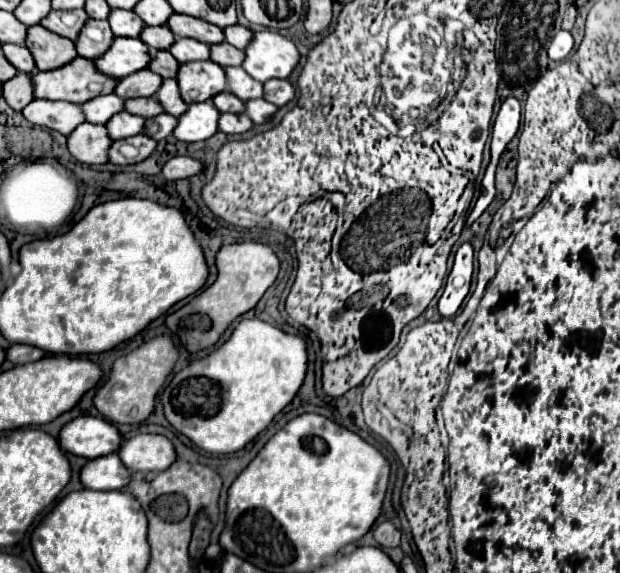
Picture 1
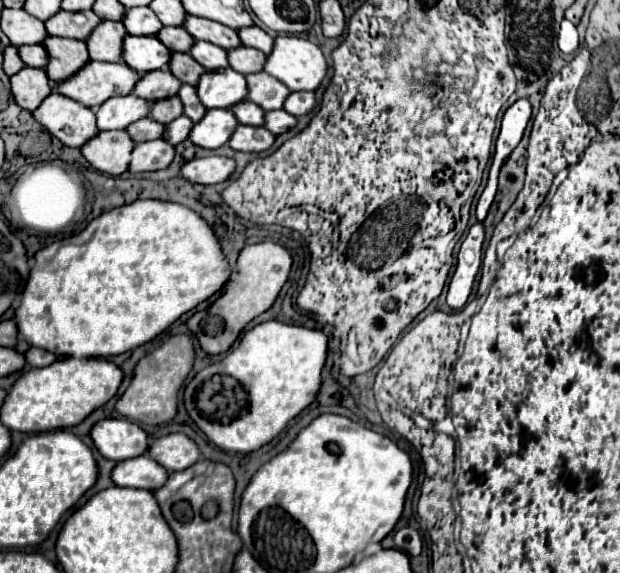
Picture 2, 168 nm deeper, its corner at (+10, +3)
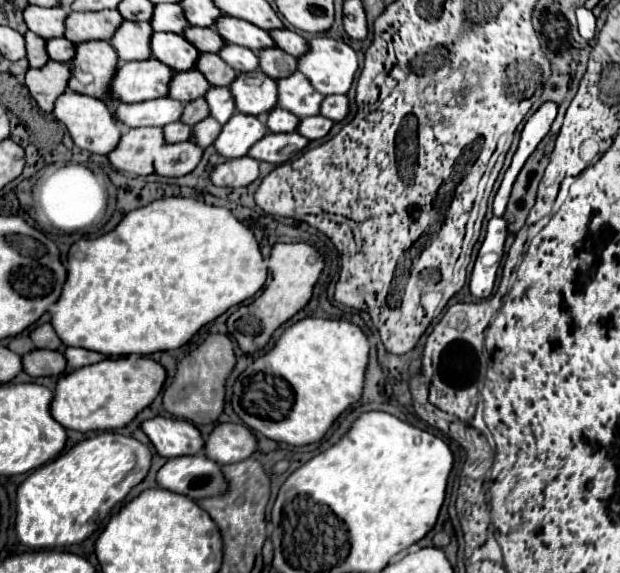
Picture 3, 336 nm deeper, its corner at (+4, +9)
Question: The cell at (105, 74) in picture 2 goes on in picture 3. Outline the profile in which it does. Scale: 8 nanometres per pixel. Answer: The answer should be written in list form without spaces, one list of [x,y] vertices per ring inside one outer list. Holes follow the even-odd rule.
[[[156,58],[142,62],[124,62],[110,84],[120,102],[146,102],[168,96],[174,70]]]

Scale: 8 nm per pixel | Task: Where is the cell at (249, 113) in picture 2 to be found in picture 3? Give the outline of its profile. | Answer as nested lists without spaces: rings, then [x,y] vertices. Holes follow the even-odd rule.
[[[274,108],[270,114],[268,114],[268,130],[270,132],[282,132],[282,134],[288,134],[288,132],[294,132],[298,128],[298,118],[294,114],[290,114],[288,110],[282,110],[282,108]]]

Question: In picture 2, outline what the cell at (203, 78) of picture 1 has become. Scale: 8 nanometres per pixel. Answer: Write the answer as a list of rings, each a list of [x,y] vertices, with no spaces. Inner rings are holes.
[[[218,68],[212,72],[206,70],[196,84],[198,100],[206,108],[230,108],[230,104],[244,100],[246,92],[244,76],[232,68]]]

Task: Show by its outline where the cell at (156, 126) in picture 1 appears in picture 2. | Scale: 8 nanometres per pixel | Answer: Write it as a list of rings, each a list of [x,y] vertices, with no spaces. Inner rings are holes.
[[[180,116],[180,118],[174,118],[172,122],[168,122],[168,126],[164,126],[164,140],[170,142],[170,144],[180,144],[182,140],[188,138],[188,132],[190,132],[190,126],[192,126],[192,120],[188,120],[186,116]]]

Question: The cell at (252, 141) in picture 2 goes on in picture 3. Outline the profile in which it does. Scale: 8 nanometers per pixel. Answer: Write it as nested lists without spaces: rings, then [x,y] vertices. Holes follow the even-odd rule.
[[[298,132],[294,134],[266,134],[262,142],[256,142],[256,146],[250,148],[250,156],[256,158],[258,162],[270,162],[270,164],[284,164],[288,162],[294,154],[304,150],[310,142],[300,136]]]

